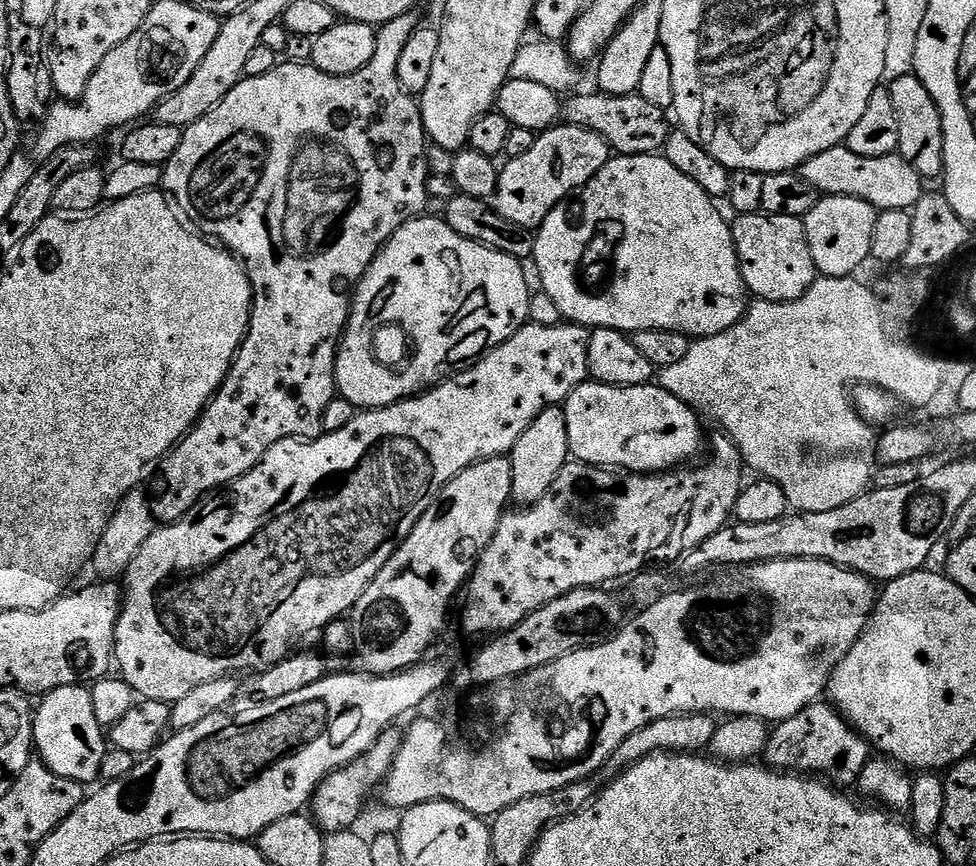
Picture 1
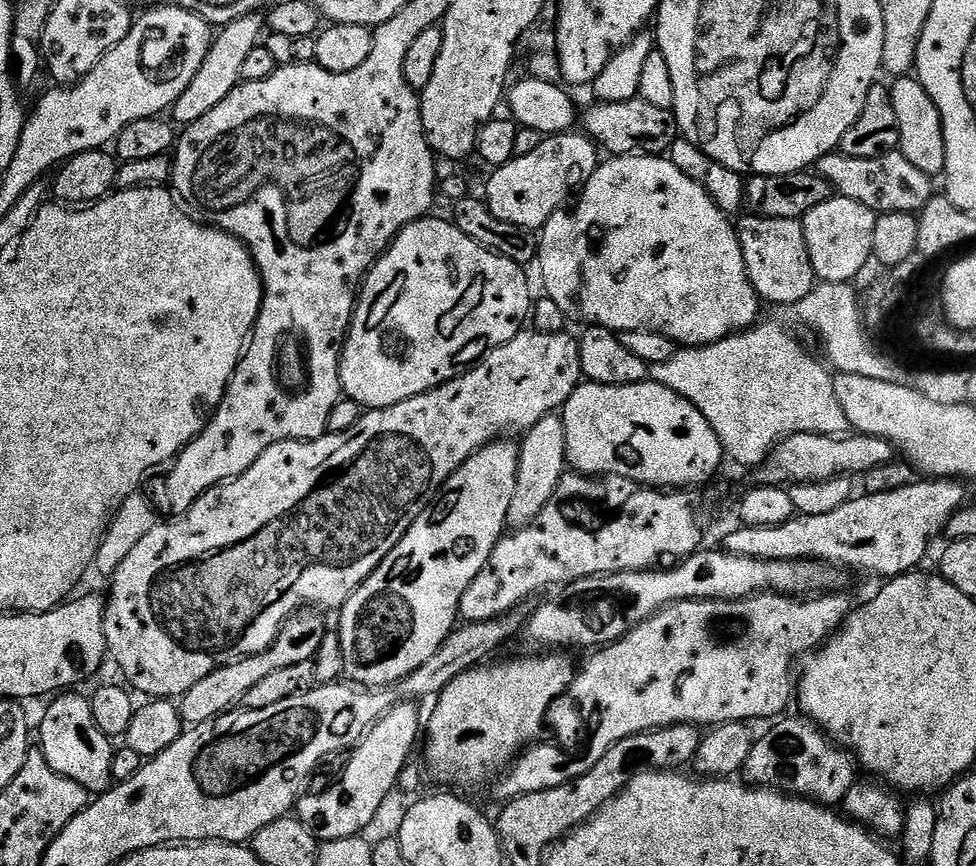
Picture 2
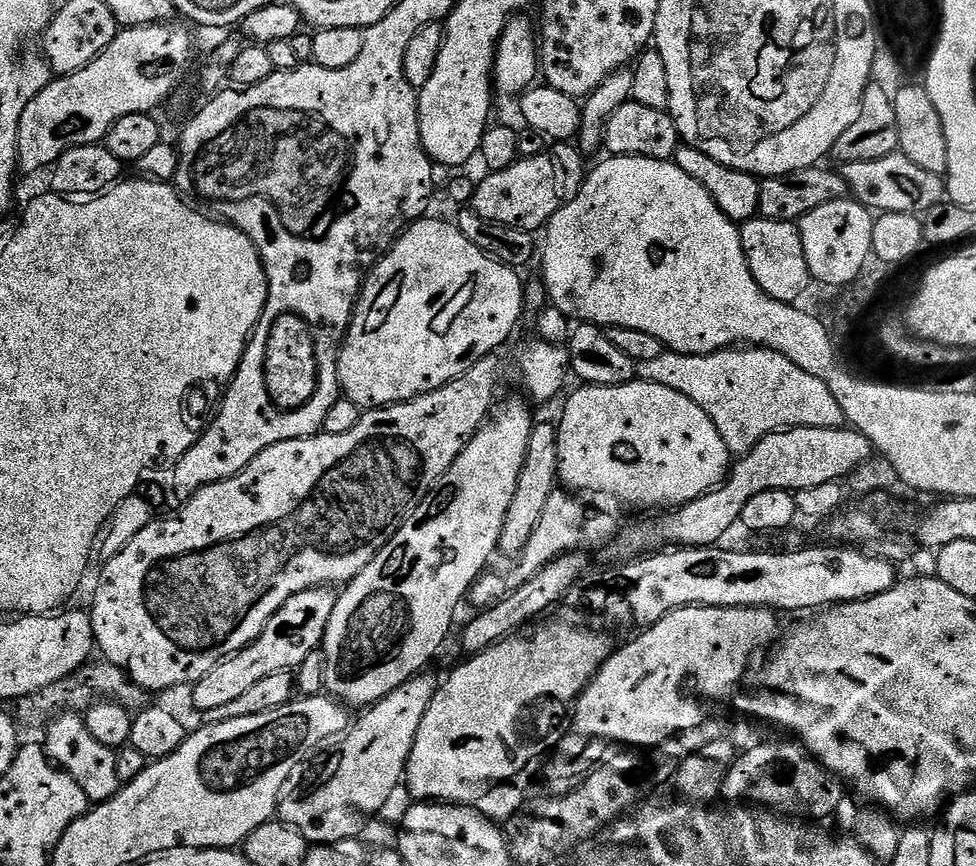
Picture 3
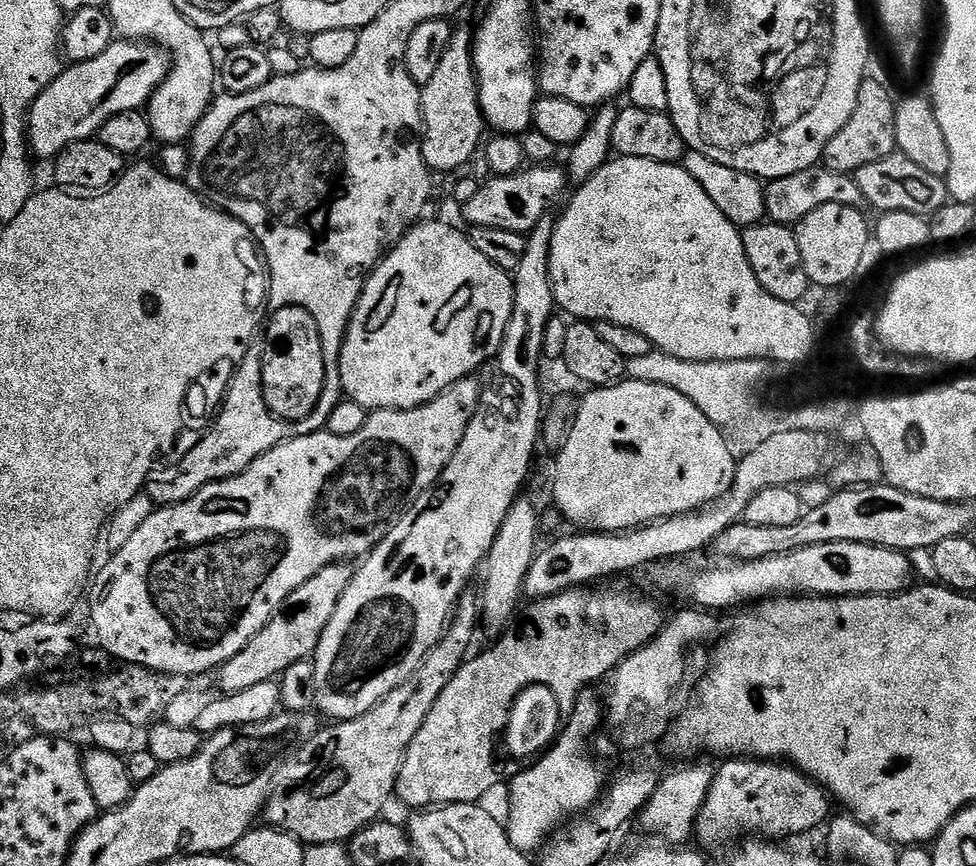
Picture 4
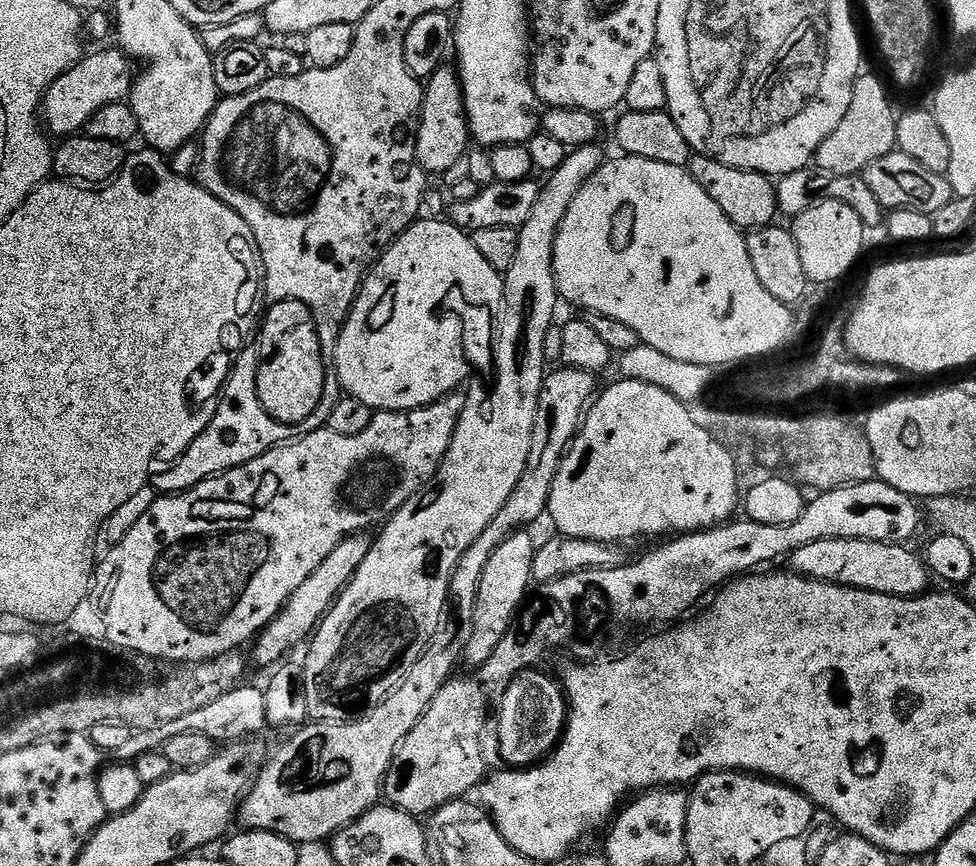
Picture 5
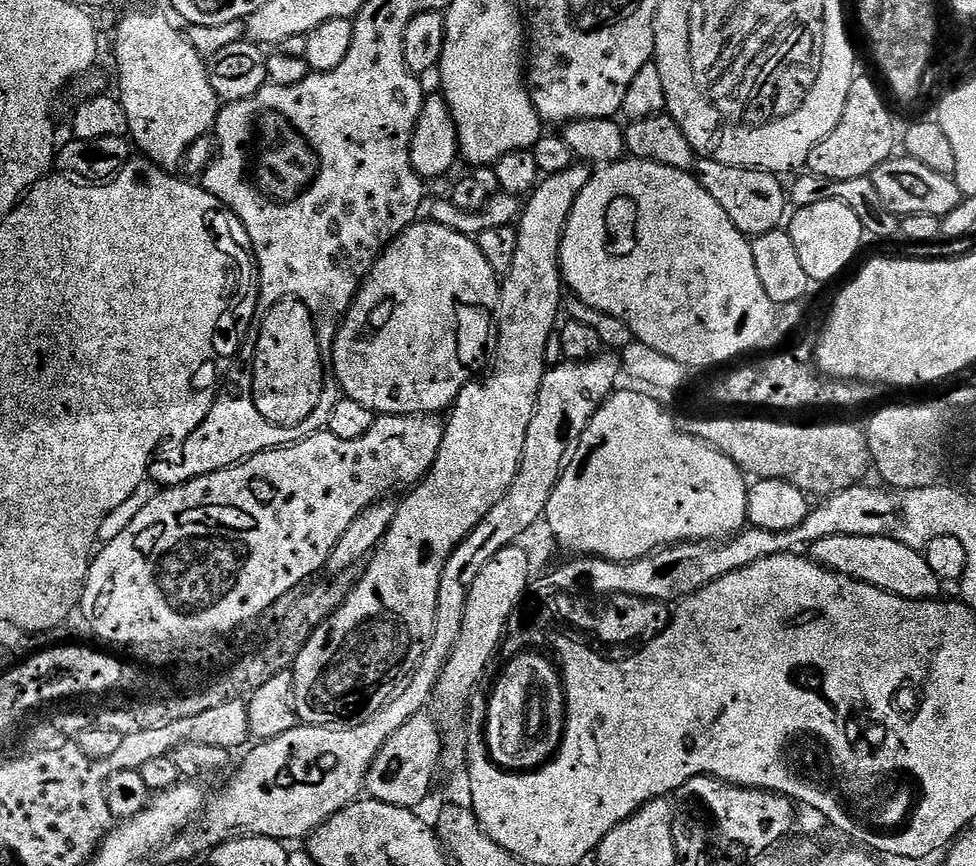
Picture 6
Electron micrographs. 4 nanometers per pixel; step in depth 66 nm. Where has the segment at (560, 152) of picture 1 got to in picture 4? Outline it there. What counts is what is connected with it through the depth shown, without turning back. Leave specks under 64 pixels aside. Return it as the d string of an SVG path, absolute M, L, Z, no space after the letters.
M528 166L513 176L485 179L478 194L462 205L464 220L472 228L494 226L494 230L514 230L527 234L538 221L545 219L548 207L559 196L564 184L565 173L561 169L559 172L556 166Z

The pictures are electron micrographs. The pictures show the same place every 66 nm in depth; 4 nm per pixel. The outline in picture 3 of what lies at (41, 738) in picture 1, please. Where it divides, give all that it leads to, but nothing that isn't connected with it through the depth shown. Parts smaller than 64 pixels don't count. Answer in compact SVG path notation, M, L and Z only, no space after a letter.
M67 712L57 716L53 722L47 726L48 744L46 751L53 761L65 772L69 772L86 790L86 798L93 805L105 804L110 798L114 798L121 790L120 779L118 778L118 762L116 752L111 748L102 746L102 742L97 742L94 734L86 726L82 718L78 718L77 713Z

